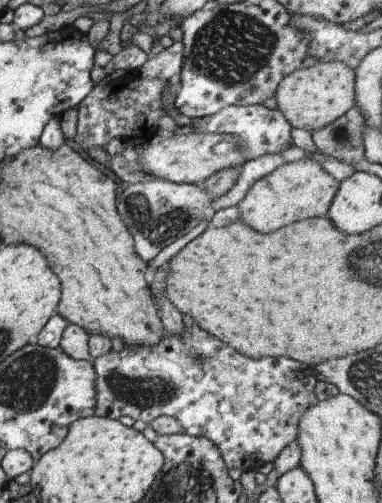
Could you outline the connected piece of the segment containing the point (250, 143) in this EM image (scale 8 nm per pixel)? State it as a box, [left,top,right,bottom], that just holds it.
[193,104,292,160]

